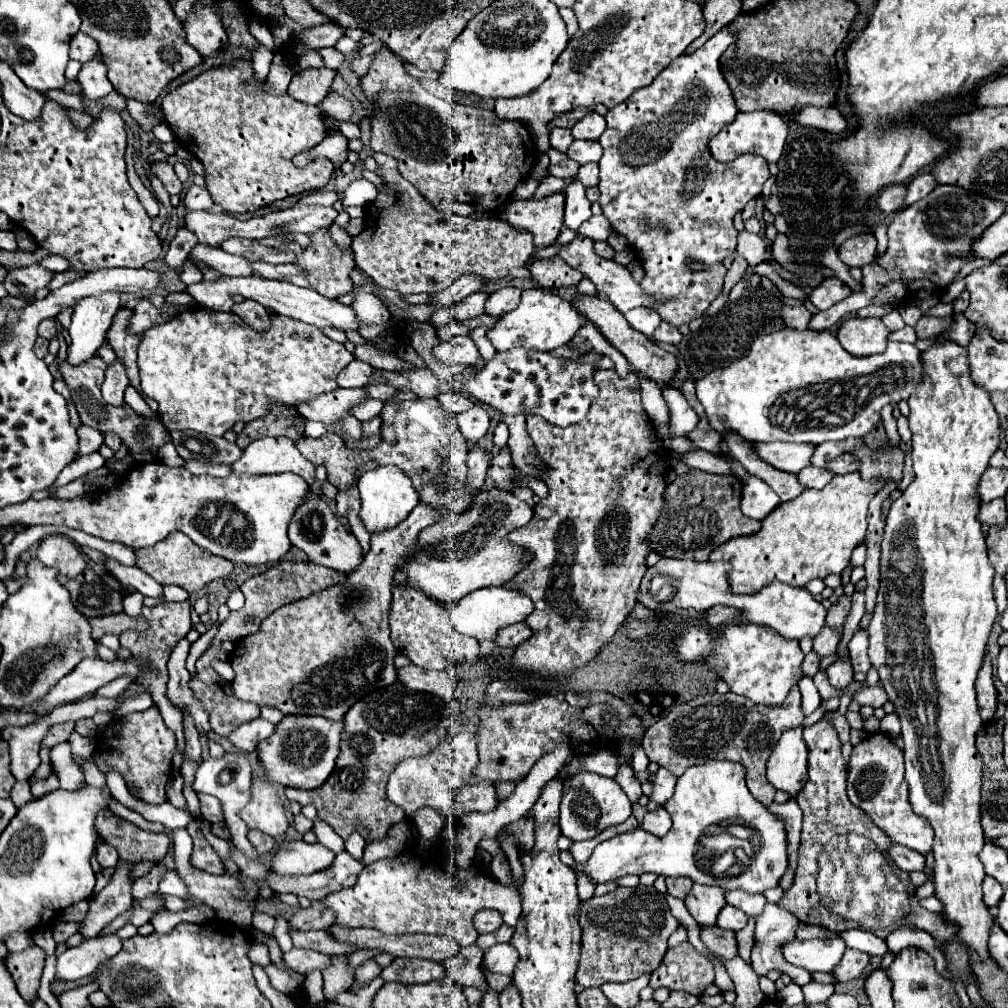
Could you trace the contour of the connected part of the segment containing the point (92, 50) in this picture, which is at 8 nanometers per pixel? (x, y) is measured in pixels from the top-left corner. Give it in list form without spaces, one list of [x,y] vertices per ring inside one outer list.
[[[76,33],[76,37],[72,37],[72,41],[70,41],[70,59],[84,63],[84,61],[90,61],[96,53],[98,53],[98,45],[90,35]]]

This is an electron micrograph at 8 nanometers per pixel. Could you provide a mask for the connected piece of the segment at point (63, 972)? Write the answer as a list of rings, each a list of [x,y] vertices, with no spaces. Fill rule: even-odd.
[[[100,933],[98,937],[92,939],[84,939],[78,947],[70,947],[66,949],[60,957],[58,957],[58,967],[56,967],[56,975],[64,981],[78,981],[84,979],[88,975],[92,975],[102,961],[114,957],[118,951],[122,949],[122,939],[116,933]]]

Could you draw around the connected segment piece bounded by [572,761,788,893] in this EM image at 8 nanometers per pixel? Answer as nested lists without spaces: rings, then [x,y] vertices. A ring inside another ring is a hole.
[[[708,761],[694,765],[678,779],[674,797],[664,805],[674,825],[668,835],[654,837],[644,829],[632,829],[600,843],[586,863],[574,863],[572,871],[586,875],[594,885],[606,883],[624,875],[656,873],[664,877],[690,877],[694,883],[716,885],[722,889],[742,889],[746,893],[764,893],[776,887],[788,867],[786,855],[786,831],[784,823],[766,811],[746,787],[744,767],[728,761]],[[730,827],[746,827],[756,833],[756,845],[752,839],[738,839],[730,835]],[[726,849],[748,849],[754,861],[746,867],[732,867],[732,871],[716,877],[712,865],[726,853]]]

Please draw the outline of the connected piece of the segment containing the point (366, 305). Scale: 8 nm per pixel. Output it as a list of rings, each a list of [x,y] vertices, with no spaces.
[[[356,287],[354,293],[356,293],[356,299],[352,303],[352,309],[356,311],[358,321],[362,323],[360,335],[366,339],[378,337],[382,331],[386,331],[386,323],[392,319],[388,307],[376,295],[364,293],[360,287]]]

